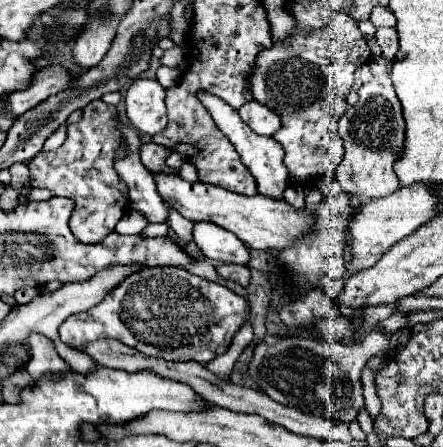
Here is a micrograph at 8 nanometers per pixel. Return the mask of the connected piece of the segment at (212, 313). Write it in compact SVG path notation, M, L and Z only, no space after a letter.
M143 268L131 276L127 276L117 288L113 288L99 304L93 308L71 314L59 326L59 338L69 348L85 348L87 342L95 342L99 338L117 338L129 346L139 346L145 356L163 358L167 362L209 362L219 354L225 354L235 332L241 328L249 312L249 304L245 298L229 290L227 286L209 282L201 276L195 276L183 268Z

